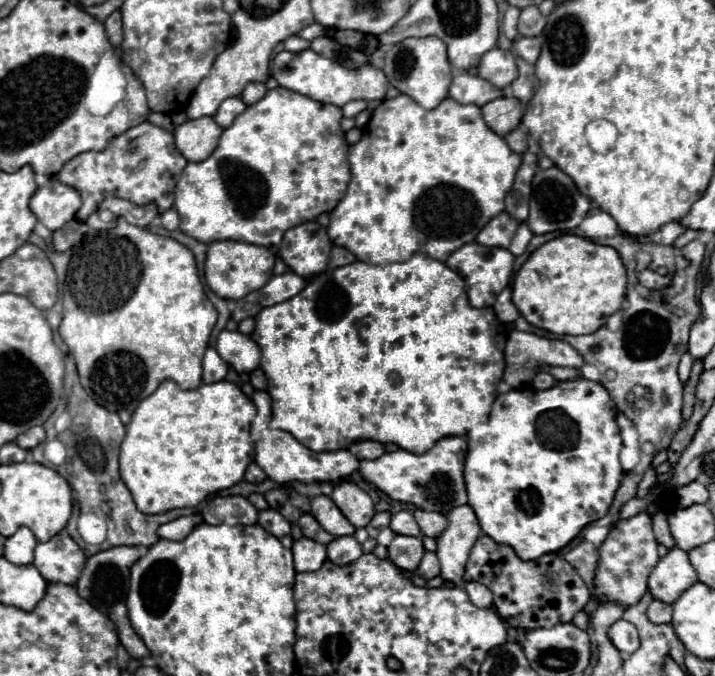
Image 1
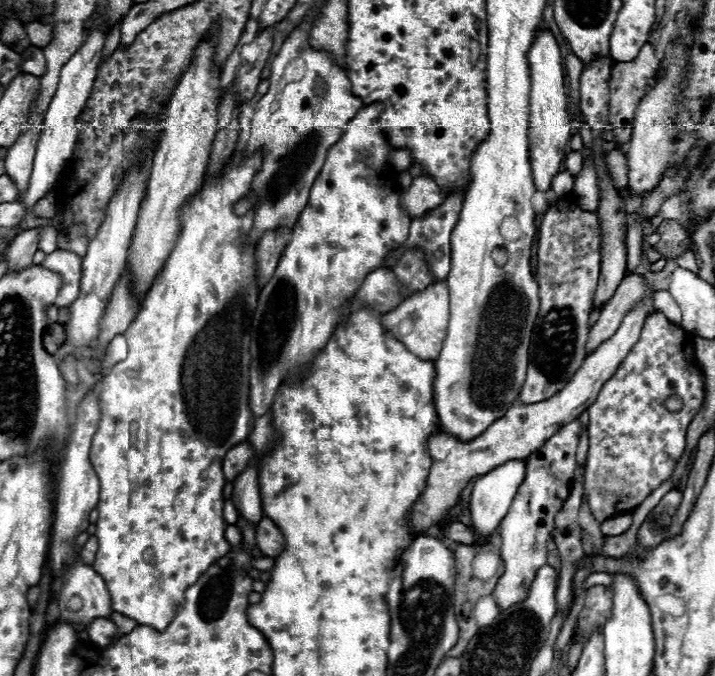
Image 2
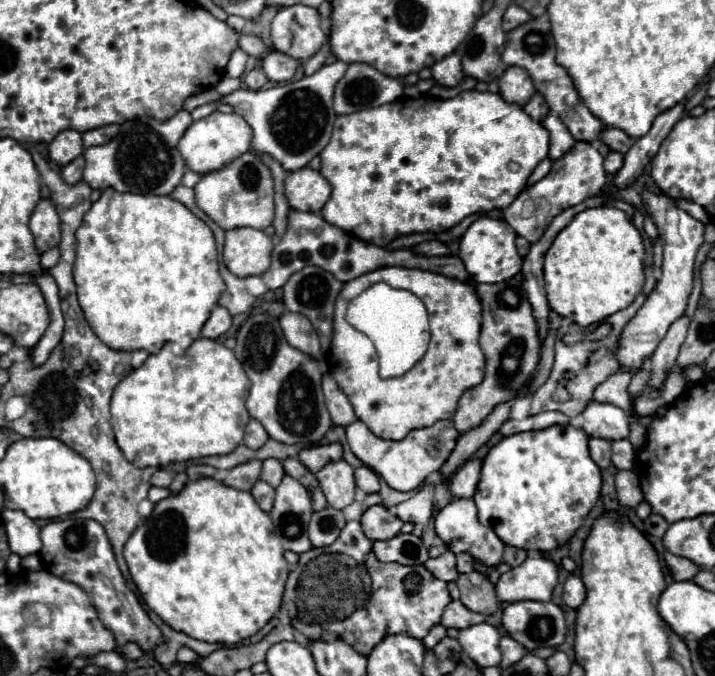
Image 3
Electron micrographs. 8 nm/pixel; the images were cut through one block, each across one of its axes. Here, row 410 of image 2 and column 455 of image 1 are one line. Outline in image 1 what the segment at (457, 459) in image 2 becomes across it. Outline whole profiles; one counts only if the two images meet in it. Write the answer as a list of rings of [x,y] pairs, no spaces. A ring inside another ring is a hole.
[[[468,504],[452,508],[446,520],[448,520],[446,530],[436,538],[438,542],[436,554],[442,566],[440,576],[448,582],[462,584],[468,552],[474,546],[476,538],[482,534],[482,530],[474,510]]]

